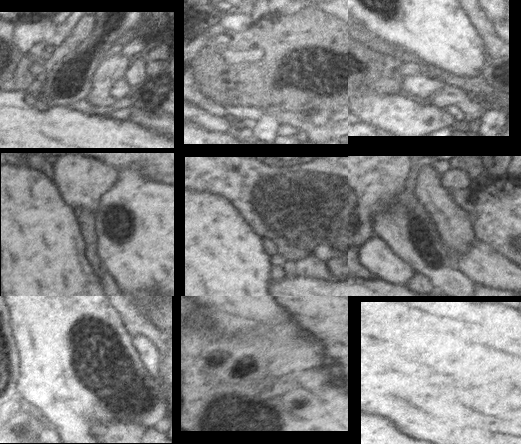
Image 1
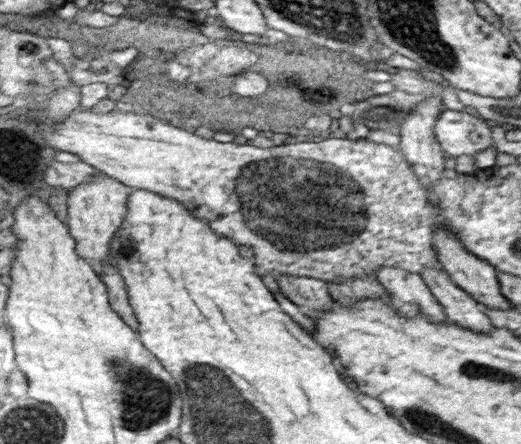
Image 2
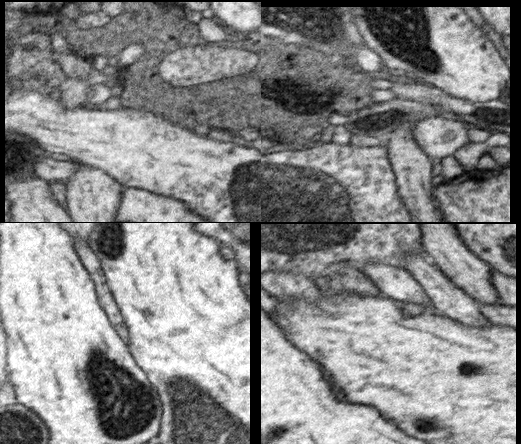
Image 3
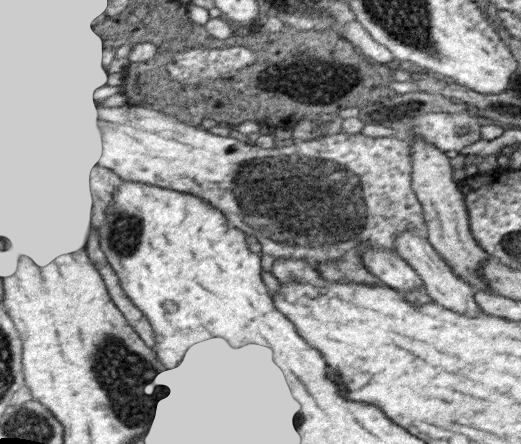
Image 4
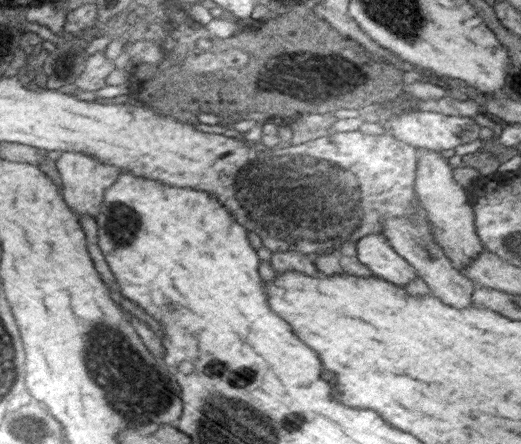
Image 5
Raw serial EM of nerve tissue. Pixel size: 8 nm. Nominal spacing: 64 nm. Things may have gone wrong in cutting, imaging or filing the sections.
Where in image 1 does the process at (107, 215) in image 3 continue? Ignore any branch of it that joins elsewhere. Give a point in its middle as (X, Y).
(85, 179)

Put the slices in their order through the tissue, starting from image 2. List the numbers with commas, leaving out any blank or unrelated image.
2, 3, 4, 5, 1

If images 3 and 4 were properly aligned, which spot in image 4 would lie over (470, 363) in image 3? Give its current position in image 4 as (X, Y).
(471, 364)

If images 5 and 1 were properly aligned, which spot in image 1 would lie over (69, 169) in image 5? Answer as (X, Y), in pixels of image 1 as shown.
(68, 176)

